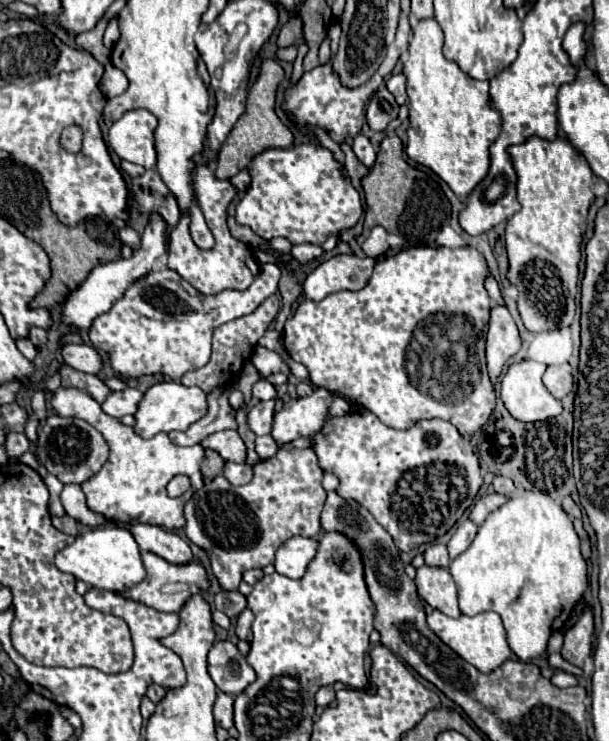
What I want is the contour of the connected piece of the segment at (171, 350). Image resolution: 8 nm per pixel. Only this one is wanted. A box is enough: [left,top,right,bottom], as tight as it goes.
[89,263,279,381]

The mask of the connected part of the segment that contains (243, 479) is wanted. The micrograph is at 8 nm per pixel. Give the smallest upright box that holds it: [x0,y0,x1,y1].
[223,463,253,485]

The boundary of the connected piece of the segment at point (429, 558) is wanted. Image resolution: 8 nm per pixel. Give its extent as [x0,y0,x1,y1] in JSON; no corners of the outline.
[423,543,449,567]

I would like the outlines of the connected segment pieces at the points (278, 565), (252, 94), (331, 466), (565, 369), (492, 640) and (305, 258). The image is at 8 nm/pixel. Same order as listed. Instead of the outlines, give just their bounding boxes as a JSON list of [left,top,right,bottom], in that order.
[[275,537,317,579],[215,59,293,179],[315,413,483,553],[543,363,573,399],[427,609,511,673],[291,243,323,263]]

